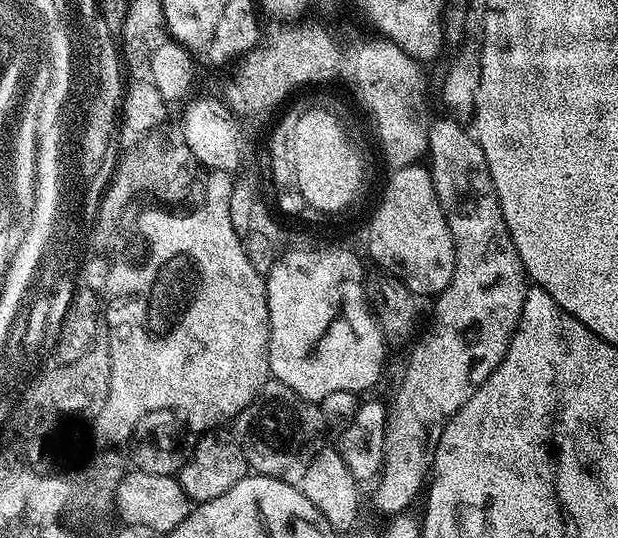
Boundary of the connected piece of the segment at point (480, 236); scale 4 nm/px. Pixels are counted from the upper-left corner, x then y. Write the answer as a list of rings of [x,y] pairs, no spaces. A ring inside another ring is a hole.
[[[441,118],[438,122],[433,120],[429,123],[431,146],[427,155],[427,169],[433,176],[437,199],[443,208],[447,228],[457,249],[457,263],[451,276],[451,284],[447,284],[442,294],[436,295],[433,319],[422,332],[421,339],[414,344],[413,351],[409,354],[409,363],[405,366],[405,375],[401,378],[401,387],[393,398],[393,406],[391,402],[389,423],[385,426],[385,459],[375,482],[377,487],[373,490],[373,506],[381,516],[418,501],[430,477],[433,450],[437,447],[439,436],[443,436],[443,428],[449,423],[451,416],[455,416],[455,412],[459,412],[459,408],[463,408],[463,404],[467,404],[467,400],[475,396],[483,380],[487,380],[487,376],[495,372],[507,352],[519,316],[523,312],[527,275],[519,260],[519,252],[511,240],[511,232],[507,232],[507,220],[503,220],[503,208],[491,180],[487,156],[476,137],[466,127],[465,130],[453,118]]]

